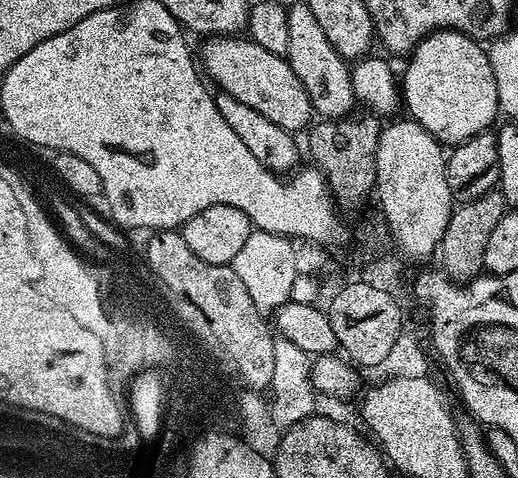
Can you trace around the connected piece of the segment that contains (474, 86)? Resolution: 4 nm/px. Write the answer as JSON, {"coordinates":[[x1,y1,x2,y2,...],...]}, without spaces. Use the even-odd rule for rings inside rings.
{"coordinates":[[436,30,433,34,426,35,421,42,416,45,410,57,407,59,408,67,402,70,402,102,409,110,411,121,417,122,430,136,434,136,442,144,455,144,470,140,474,135,482,133,483,130,489,129,493,124,492,121,498,118,500,114,500,105,498,104,498,84,494,84,494,71,490,69,490,60,488,59,487,49,477,39,466,36,460,30]]}

